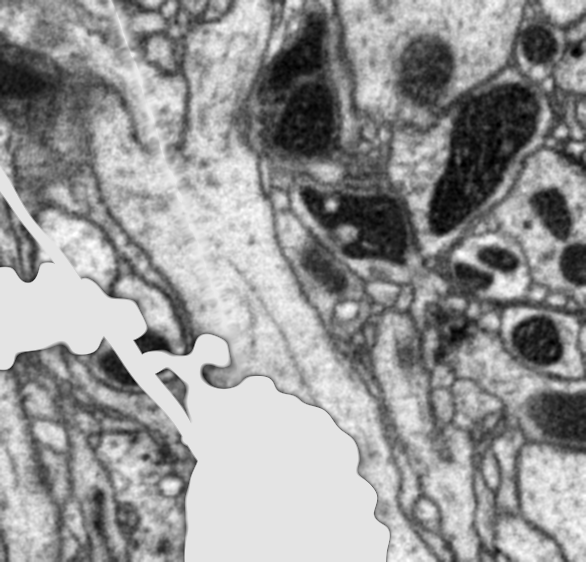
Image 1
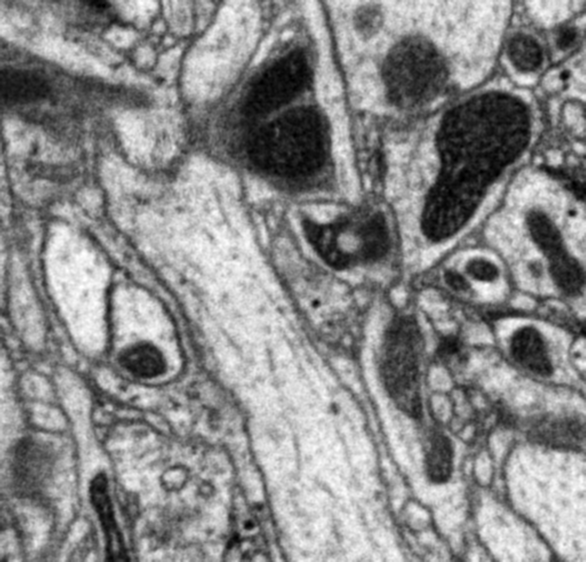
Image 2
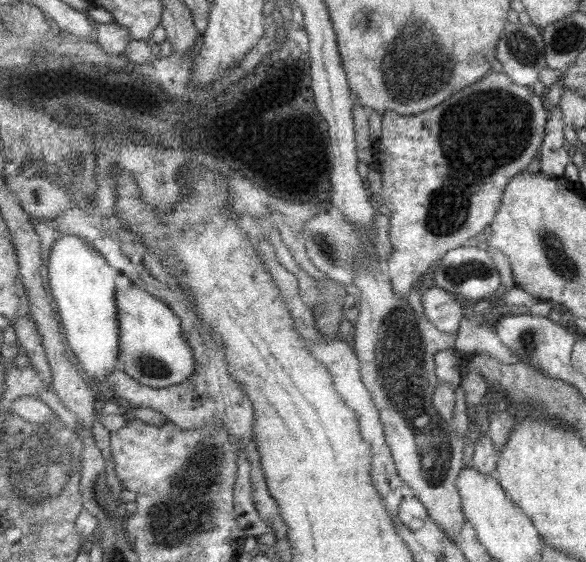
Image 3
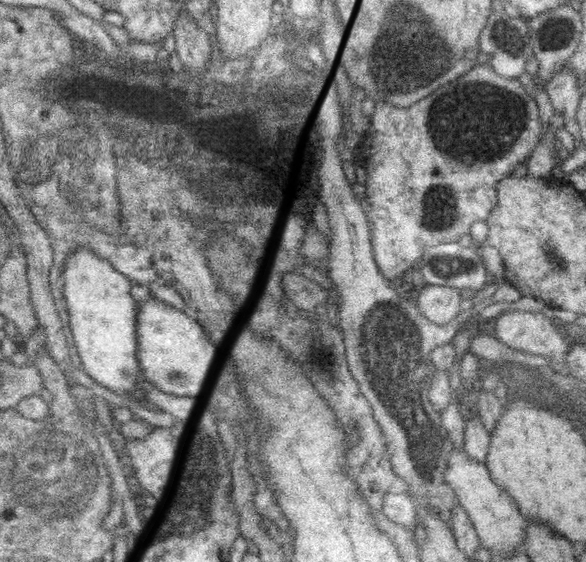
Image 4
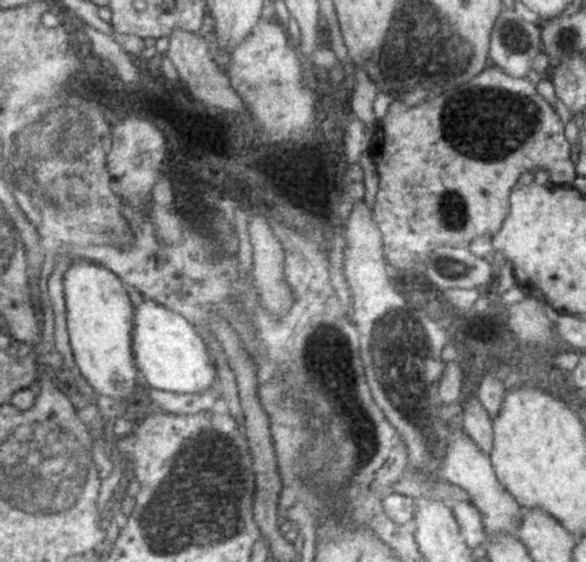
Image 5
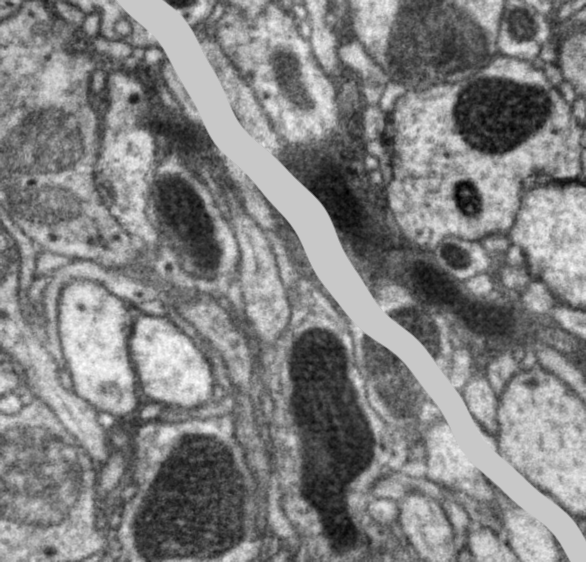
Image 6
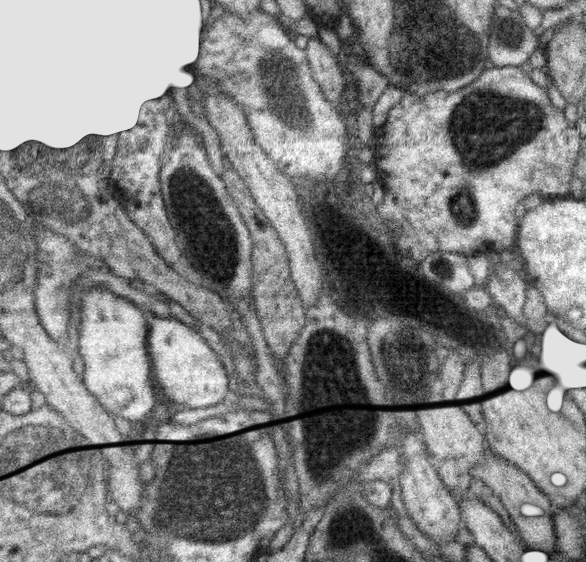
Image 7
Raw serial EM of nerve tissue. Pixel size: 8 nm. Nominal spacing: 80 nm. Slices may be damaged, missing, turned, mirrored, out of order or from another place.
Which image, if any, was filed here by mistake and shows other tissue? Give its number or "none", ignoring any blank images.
none

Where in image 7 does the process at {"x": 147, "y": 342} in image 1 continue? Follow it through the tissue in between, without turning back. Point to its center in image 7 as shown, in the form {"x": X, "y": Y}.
{"x": 189, "y": 371}

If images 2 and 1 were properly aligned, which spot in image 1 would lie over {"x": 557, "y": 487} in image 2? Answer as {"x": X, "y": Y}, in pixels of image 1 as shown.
{"x": 563, "y": 478}

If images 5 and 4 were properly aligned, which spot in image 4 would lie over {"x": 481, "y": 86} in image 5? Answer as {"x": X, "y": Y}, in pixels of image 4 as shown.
{"x": 470, "y": 82}

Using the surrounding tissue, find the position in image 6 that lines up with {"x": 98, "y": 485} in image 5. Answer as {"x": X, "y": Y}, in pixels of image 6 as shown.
{"x": 88, "y": 493}

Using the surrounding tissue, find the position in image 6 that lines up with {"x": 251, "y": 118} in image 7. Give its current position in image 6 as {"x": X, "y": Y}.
{"x": 261, "y": 104}

